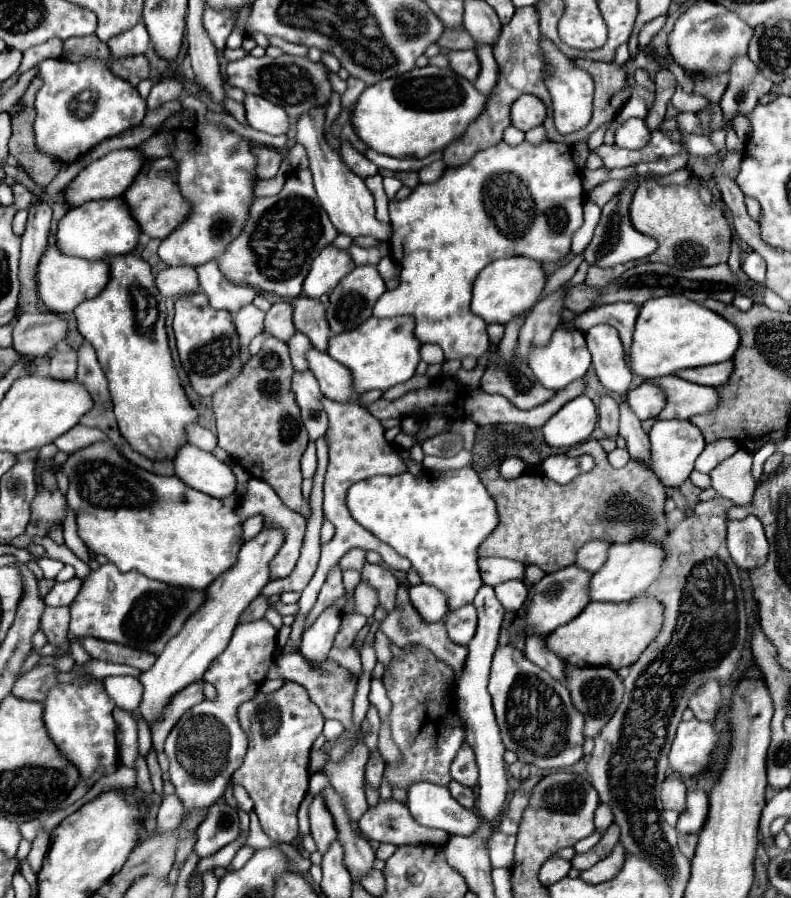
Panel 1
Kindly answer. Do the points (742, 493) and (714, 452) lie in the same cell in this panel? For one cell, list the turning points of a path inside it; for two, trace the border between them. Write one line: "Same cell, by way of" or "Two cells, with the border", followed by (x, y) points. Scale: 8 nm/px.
Two cells, with the border (709, 474), (719, 463), (734, 455), (740, 448)

